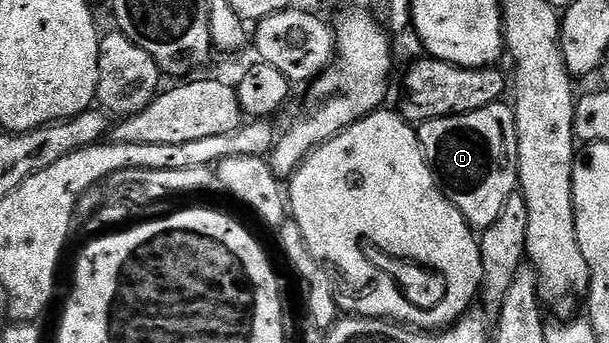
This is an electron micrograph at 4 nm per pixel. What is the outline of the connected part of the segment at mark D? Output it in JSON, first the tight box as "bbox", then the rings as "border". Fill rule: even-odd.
{"bbox":[417,102,519,230],"border":[[[499,102],[459,116],[445,116],[417,125],[418,141],[446,197],[464,214],[470,227],[484,230],[500,218],[508,198],[519,191],[518,131],[513,107]]]}

